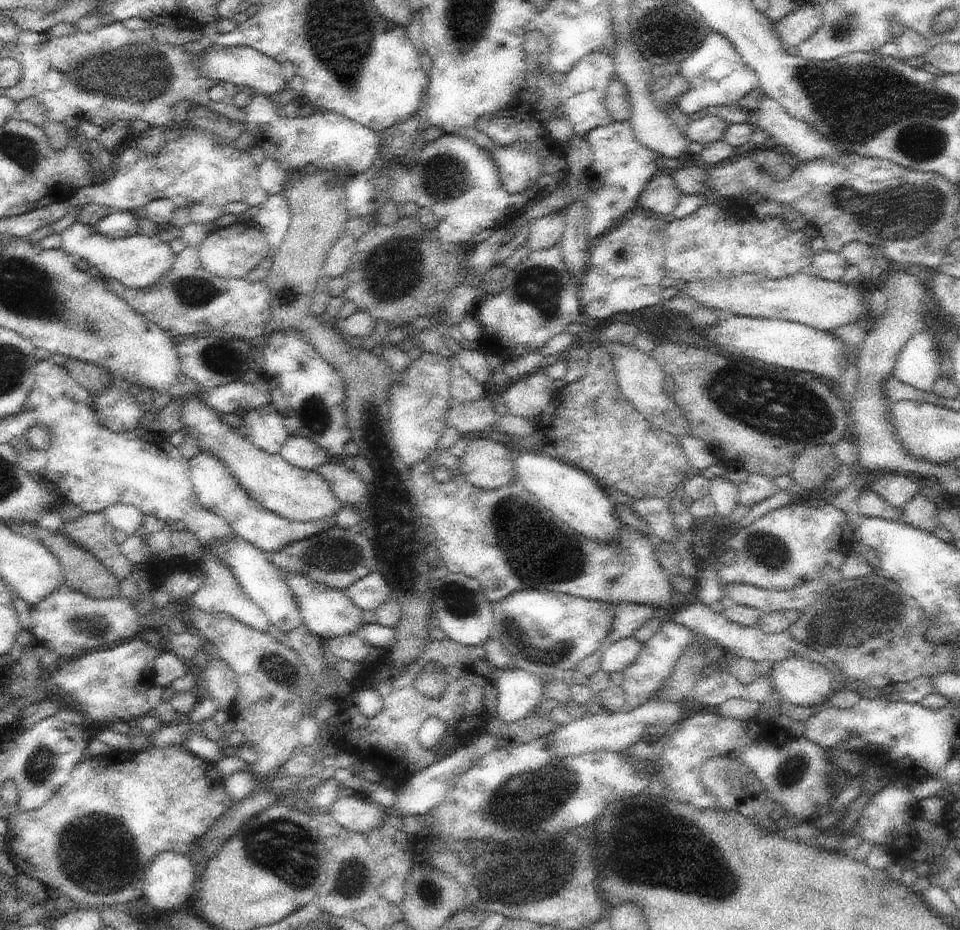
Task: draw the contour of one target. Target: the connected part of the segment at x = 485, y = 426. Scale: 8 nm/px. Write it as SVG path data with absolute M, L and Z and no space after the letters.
M489 398L463 404L451 402L451 406L447 408L447 428L455 428L461 436L465 436L467 432L497 430L495 418L497 414L493 412Z

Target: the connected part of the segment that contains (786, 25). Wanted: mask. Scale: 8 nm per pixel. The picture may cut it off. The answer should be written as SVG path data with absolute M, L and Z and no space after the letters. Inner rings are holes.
M803 6L791 12L787 18L783 18L773 28L777 30L777 36L781 38L785 48L789 46L799 48L809 38L813 38L813 34L823 26L823 22L825 22L823 6Z

